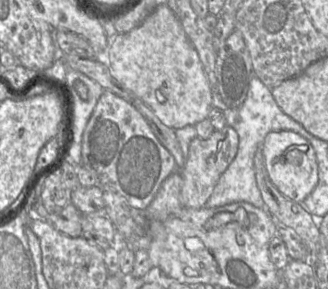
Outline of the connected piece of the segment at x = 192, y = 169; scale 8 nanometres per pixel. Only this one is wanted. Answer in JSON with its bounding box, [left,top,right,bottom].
[179,126,239,209]

